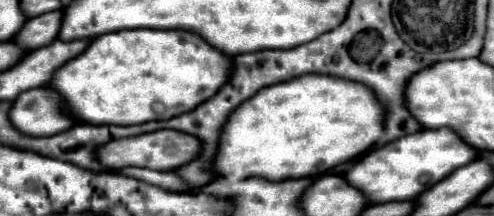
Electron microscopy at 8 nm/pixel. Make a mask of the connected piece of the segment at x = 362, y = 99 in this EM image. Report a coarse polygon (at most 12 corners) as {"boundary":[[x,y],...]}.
{"boundary":[[306,74],[234,110],[222,178],[318,176],[372,148],[386,108]]}

